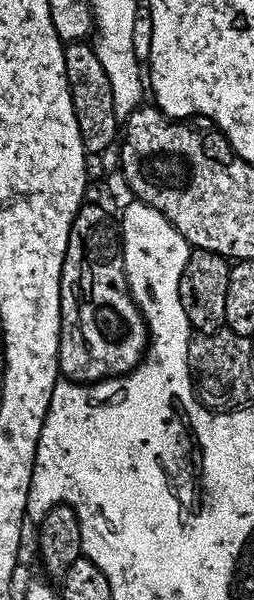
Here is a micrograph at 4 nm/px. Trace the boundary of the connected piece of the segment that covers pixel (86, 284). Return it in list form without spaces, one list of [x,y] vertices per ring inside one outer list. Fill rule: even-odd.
[[[82,204],[71,224],[59,284],[59,372],[68,381],[90,383],[130,373],[149,348],[149,330],[131,298],[123,266],[121,225],[102,204]]]

